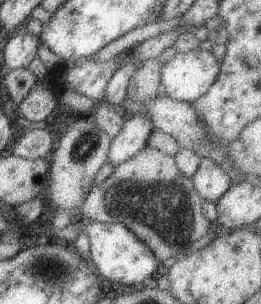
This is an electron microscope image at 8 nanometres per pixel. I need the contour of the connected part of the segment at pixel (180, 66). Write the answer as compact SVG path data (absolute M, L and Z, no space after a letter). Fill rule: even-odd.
M211 51L178 52L172 60L163 62L162 84L169 97L192 103L209 92L220 65Z

